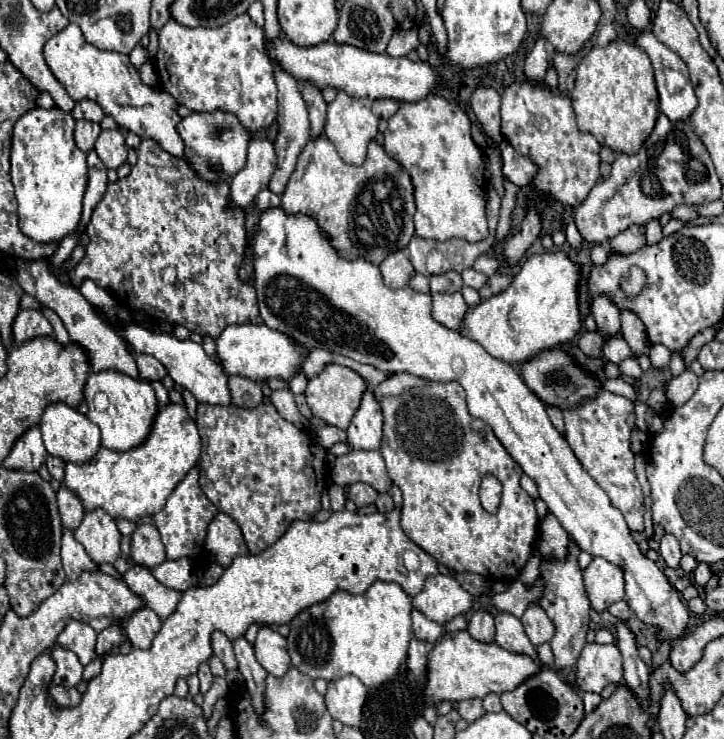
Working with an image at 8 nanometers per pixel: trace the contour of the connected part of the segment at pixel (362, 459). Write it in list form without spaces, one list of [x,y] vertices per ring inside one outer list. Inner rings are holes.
[[[350,451],[348,455],[338,457],[332,469],[332,481],[342,487],[362,481],[380,493],[392,487],[384,459],[378,451]]]

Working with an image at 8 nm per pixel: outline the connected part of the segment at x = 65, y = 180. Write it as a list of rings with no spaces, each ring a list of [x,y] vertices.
[[[30,109],[26,111],[14,125],[12,147],[10,147],[10,175],[18,201],[18,217],[20,231],[34,239],[36,243],[60,243],[66,235],[74,233],[82,215],[82,197],[88,183],[88,167],[86,153],[80,151],[74,143],[74,119],[70,113],[52,109]]]

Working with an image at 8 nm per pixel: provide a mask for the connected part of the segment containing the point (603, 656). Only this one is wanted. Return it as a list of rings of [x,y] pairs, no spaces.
[[[590,643],[576,663],[576,685],[580,691],[600,693],[606,685],[620,683],[622,673],[622,655],[616,645]]]

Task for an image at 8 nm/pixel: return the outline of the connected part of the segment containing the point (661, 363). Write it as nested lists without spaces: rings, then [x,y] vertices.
[[[656,343],[656,345],[652,345],[648,357],[650,357],[650,361],[652,361],[654,367],[662,369],[662,367],[666,367],[670,363],[670,349],[664,347],[664,345],[660,345],[660,343]]]

